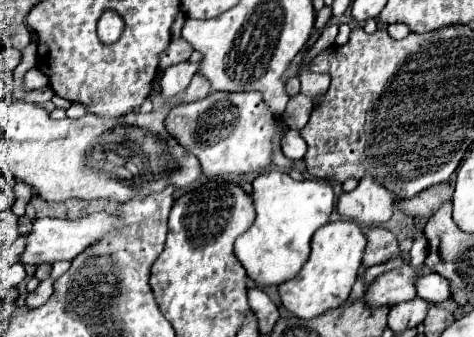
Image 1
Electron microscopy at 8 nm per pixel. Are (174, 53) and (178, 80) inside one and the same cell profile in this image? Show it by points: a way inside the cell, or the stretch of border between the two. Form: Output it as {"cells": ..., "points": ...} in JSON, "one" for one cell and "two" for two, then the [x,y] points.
{"cells":"two","points":[[159,73],[164,72],[168,67],[171,67],[172,65],[177,65],[178,63],[189,61]]}

